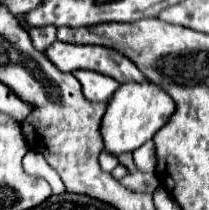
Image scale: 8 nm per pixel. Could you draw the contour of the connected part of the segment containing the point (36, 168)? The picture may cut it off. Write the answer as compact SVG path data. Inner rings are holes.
M30 150L26 156L24 156L24 170L30 174L30 176L38 176L38 178L44 178L50 186L52 186L52 194L62 194L66 192L58 172L54 172L54 168L50 168L50 164L44 160L44 156L40 152L34 152Z

